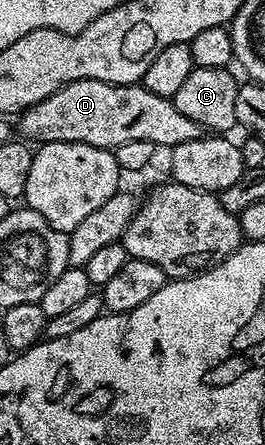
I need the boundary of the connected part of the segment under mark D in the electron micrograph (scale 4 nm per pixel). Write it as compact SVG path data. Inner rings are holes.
M89 77L54 91L54 95L42 99L42 103L34 103L34 107L19 114L18 121L19 136L28 143L86 143L111 150L135 141L171 147L202 136L201 127L194 119L186 119L172 100L146 91L143 84L111 85Z

